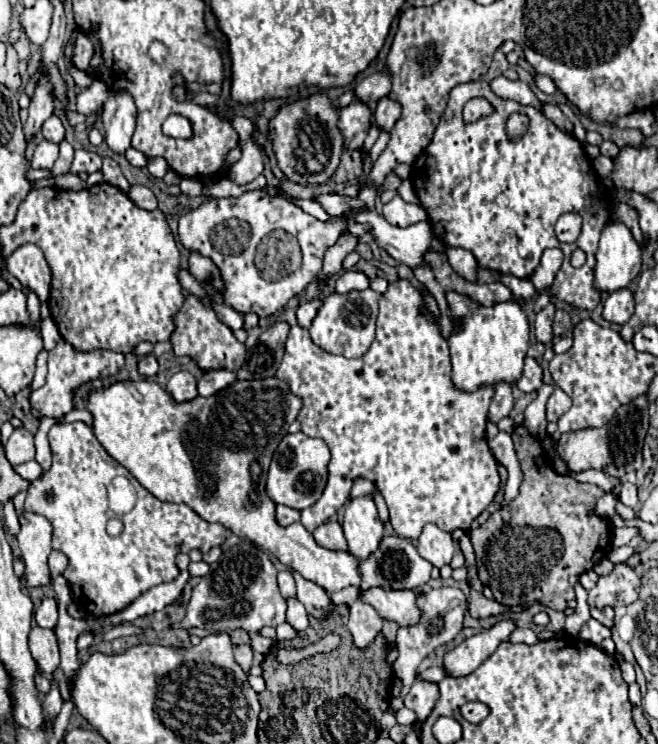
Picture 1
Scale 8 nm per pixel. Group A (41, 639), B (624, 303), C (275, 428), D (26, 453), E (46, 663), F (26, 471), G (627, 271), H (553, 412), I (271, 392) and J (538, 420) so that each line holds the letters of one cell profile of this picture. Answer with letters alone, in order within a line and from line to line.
A E
B
C I
D
F
G
H
J

